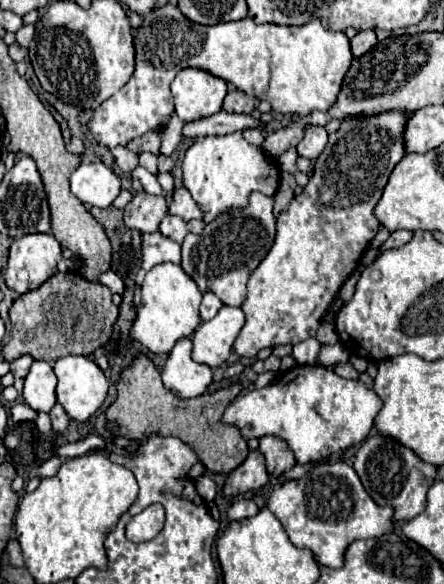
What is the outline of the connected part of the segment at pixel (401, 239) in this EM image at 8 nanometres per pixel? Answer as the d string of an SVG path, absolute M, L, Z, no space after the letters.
M399 230L399 232L393 232L389 238L387 238L387 242L379 248L379 252L383 254L383 252L387 252L387 250L397 250L397 248L401 248L401 246L405 246L409 240L411 240L411 232L403 232L403 230Z

